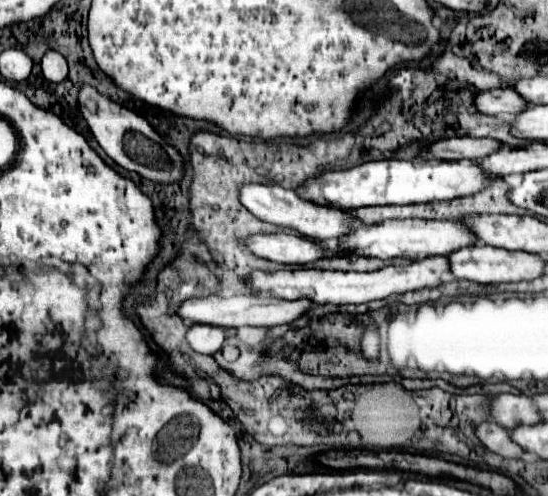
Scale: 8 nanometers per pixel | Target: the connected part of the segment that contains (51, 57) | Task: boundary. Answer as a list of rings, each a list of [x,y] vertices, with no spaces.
[[[46,51],[44,57],[42,57],[42,73],[48,81],[52,83],[60,83],[68,77],[68,65],[66,65],[66,59],[58,53],[58,51]]]

